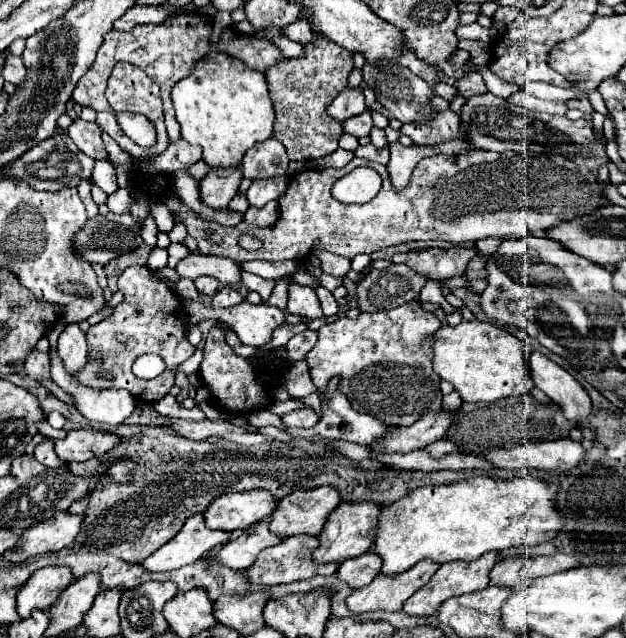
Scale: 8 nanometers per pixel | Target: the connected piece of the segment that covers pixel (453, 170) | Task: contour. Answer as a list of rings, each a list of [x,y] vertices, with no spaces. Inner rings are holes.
[[[466,151],[462,155],[434,155],[428,159],[422,159],[412,177],[410,183],[396,191],[390,183],[390,175],[384,165],[372,163],[360,157],[354,157],[346,167],[342,169],[308,169],[290,179],[290,185],[286,193],[278,199],[280,205],[280,217],[272,227],[256,227],[246,221],[234,225],[234,227],[224,227],[214,221],[202,219],[196,211],[192,211],[188,205],[180,203],[180,209],[172,213],[174,223],[184,223],[186,231],[190,237],[196,239],[198,251],[202,255],[226,255],[228,259],[234,259],[238,263],[242,261],[252,261],[252,259],[264,259],[264,261],[302,261],[304,257],[314,253],[314,247],[320,247],[328,253],[354,259],[358,253],[374,253],[390,245],[406,243],[406,241],[418,241],[418,239],[444,239],[450,243],[466,243],[466,241],[480,241],[486,237],[500,237],[500,239],[520,239],[524,235],[524,229],[536,237],[542,237],[546,229],[556,225],[558,221],[570,221],[574,217],[592,213],[594,209],[608,205],[606,197],[602,195],[602,185],[596,179],[596,171],[590,171],[586,167],[574,167],[574,169],[560,169],[550,163],[548,157],[532,157],[532,155],[520,155],[520,153],[494,153],[494,151]],[[354,167],[372,167],[380,173],[382,177],[382,189],[380,193],[364,203],[364,205],[346,205],[340,203],[332,197],[332,185],[350,173]],[[206,233],[218,233],[224,237],[222,245],[212,245],[206,239]],[[250,233],[256,235],[258,239],[264,241],[264,247],[258,251],[246,251],[238,247],[238,237]]]

